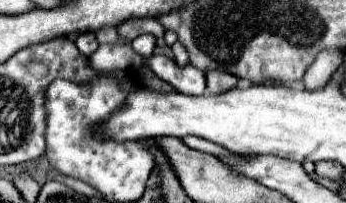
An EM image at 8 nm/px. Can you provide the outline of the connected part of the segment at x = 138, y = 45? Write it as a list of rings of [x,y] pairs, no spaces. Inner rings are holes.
[[[139,35],[137,39],[131,41],[131,47],[141,55],[141,57],[149,57],[155,49],[155,37],[153,35]]]

